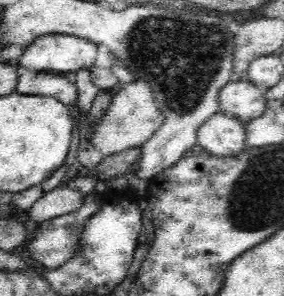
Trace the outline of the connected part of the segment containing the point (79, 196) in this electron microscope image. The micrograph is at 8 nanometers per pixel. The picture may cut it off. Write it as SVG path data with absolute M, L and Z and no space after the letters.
M54 188L46 192L27 211L29 219L36 221L38 226L49 223L51 218L60 217L61 214L72 213L77 210L84 201L86 193L80 193L75 189Z

